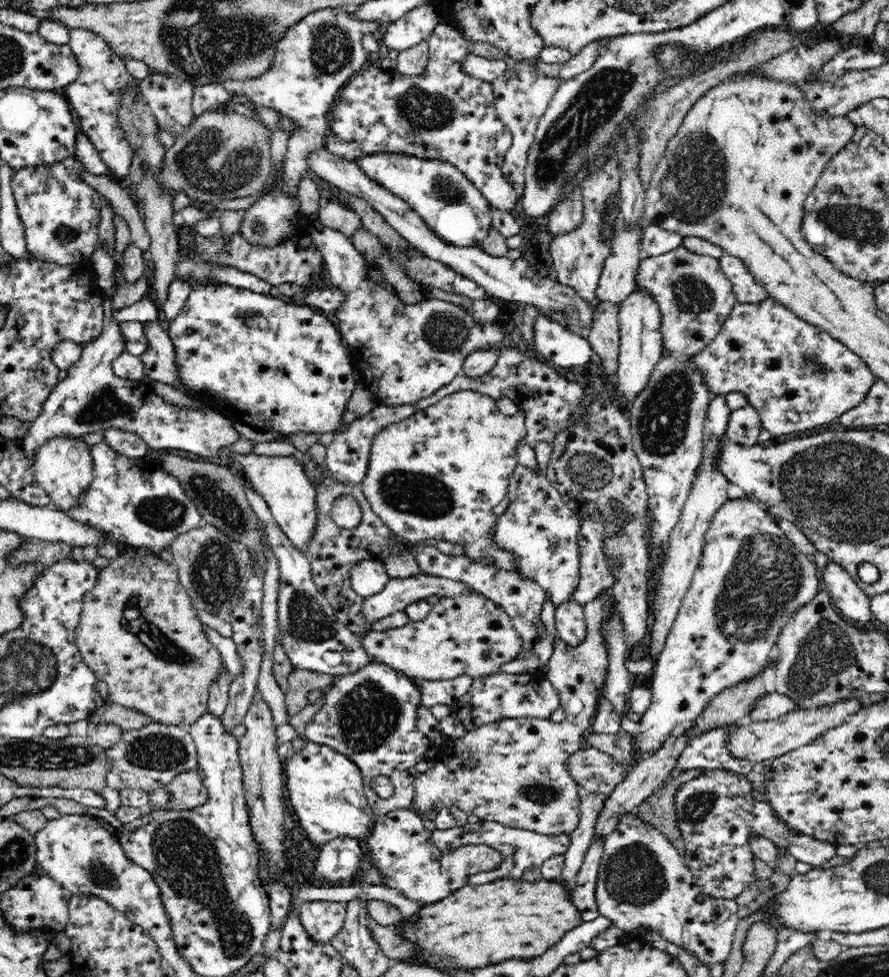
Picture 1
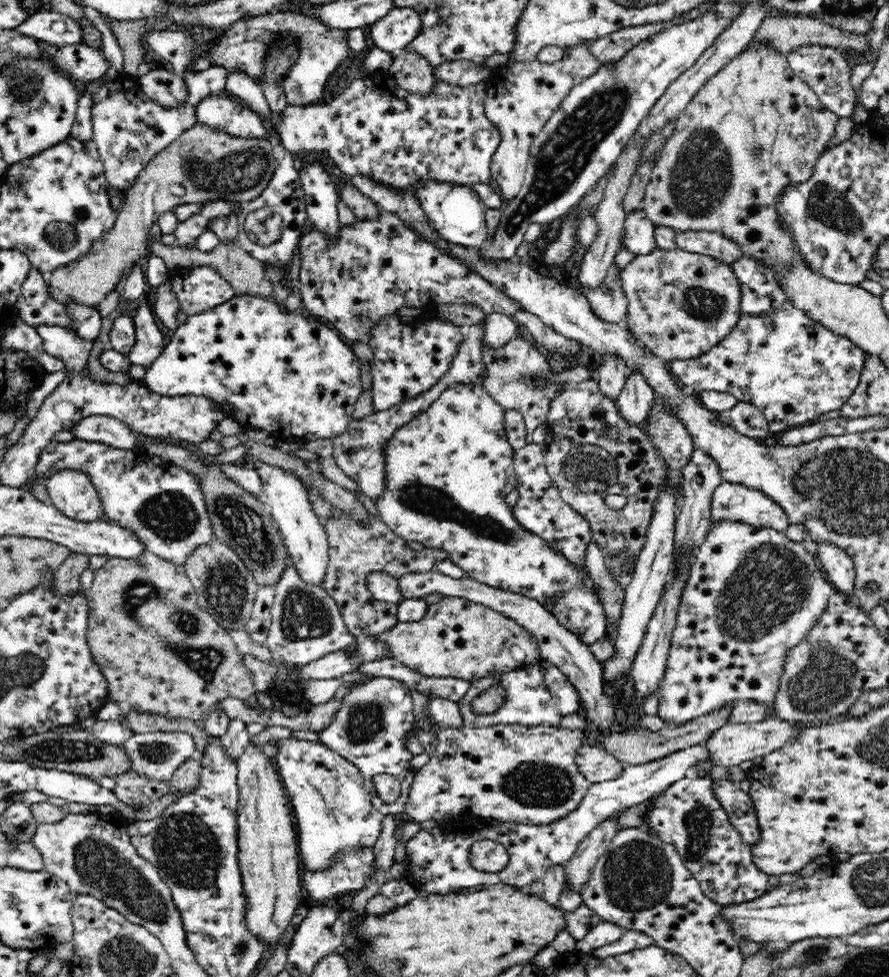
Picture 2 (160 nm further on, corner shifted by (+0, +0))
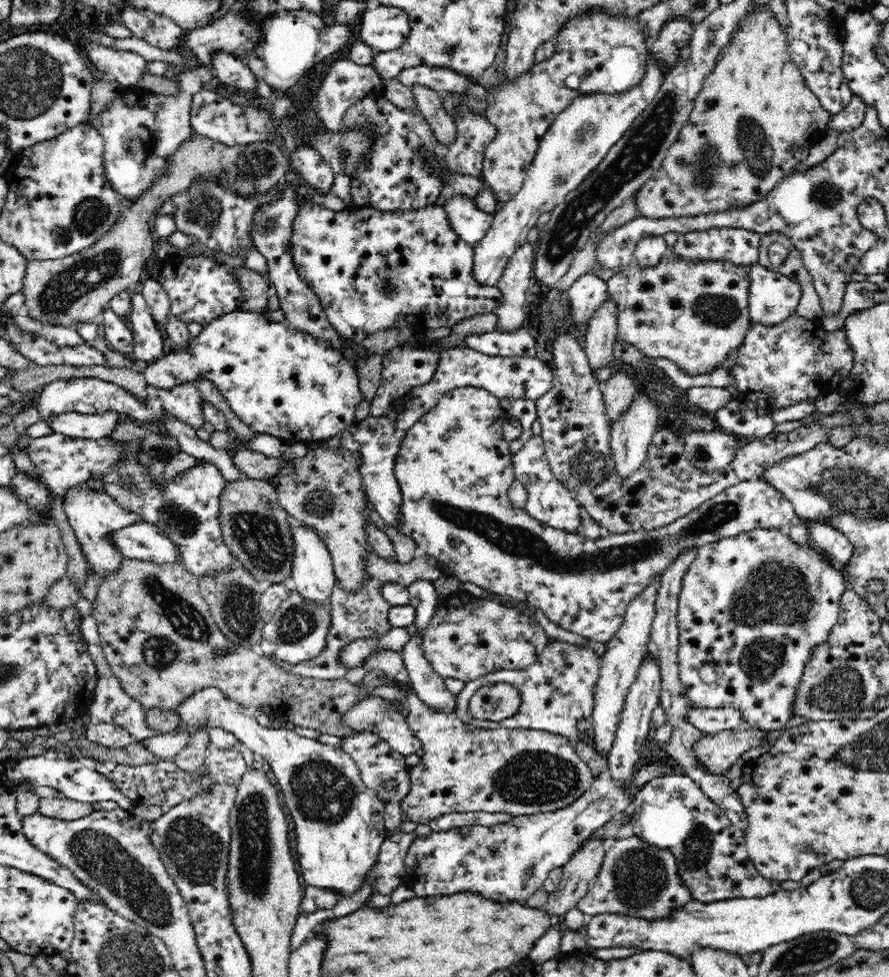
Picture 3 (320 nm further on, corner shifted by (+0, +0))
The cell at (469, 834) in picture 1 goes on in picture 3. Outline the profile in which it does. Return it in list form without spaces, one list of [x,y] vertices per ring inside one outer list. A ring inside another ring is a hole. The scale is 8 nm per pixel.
[[[654,762],[636,770],[632,780],[628,782],[612,780],[605,775],[596,777],[592,786],[579,799],[559,811],[515,816],[506,824],[456,827],[447,831],[433,830],[429,836],[416,836],[404,858],[405,882],[418,898],[450,896],[458,892],[478,892],[488,900],[525,902],[536,890],[543,888],[550,871],[564,866],[595,830],[612,820],[615,814],[630,811],[635,794],[644,784],[656,777],[674,773],[674,766]]]

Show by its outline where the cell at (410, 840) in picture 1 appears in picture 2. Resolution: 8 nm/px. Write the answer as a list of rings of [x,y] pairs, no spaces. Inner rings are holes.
[[[479,840],[470,846],[468,862],[477,871],[498,872],[509,863],[509,856],[495,840]]]

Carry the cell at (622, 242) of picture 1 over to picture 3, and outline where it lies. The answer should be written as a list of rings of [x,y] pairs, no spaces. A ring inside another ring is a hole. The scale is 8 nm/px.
[[[606,298],[604,304],[594,312],[592,320],[587,324],[583,350],[586,353],[589,367],[594,375],[596,370],[610,366],[614,358],[612,348],[617,335],[617,316],[615,304]]]

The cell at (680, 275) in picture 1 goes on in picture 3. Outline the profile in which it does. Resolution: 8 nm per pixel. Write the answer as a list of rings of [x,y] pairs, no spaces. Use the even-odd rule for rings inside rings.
[[[670,252],[656,266],[640,267],[636,261],[607,280],[607,293],[614,301],[618,342],[635,346],[650,358],[671,360],[688,376],[711,373],[728,354],[740,348],[752,324],[748,310],[750,277],[747,268],[724,261],[684,261]]]

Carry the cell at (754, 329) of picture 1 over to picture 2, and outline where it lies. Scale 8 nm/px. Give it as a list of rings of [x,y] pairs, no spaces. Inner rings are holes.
[[[788,301],[772,312],[750,316],[741,312],[736,328],[704,354],[688,360],[673,360],[668,367],[679,383],[688,391],[718,391],[732,394],[738,401],[759,408],[768,422],[784,421],[790,426],[807,425],[820,414],[842,408],[854,394],[863,371],[867,354],[850,339],[828,330],[808,318],[804,311]]]

